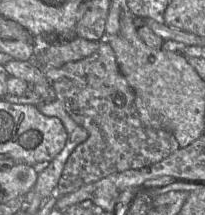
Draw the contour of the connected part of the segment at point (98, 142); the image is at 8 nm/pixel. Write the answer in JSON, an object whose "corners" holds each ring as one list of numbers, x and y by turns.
{"corners":[[100,41,97,51,81,60,68,62,60,67,40,67,55,91,55,100,60,101,68,115,88,132,86,141,76,146,64,165,56,187,57,197,72,193,84,185,96,182,111,174,150,166,180,148,178,141,170,132,150,128,142,123,135,106,134,91,120,72,115,53,108,42]]}

